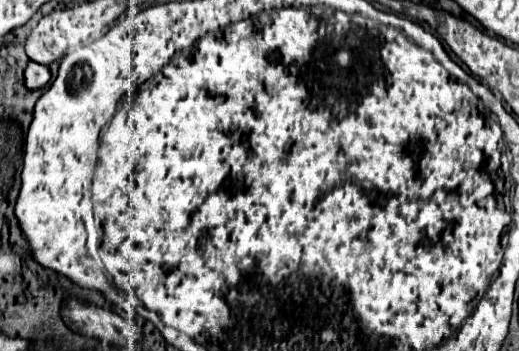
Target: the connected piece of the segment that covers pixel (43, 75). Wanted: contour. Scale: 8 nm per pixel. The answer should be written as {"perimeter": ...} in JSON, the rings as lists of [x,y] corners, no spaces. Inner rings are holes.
{"perimeter":[[[30,61],[30,63],[26,65],[24,85],[26,85],[30,91],[46,87],[48,81],[50,81],[50,71],[48,71],[48,67],[44,67],[44,65],[40,65],[40,63],[34,63],[34,61]]]}

